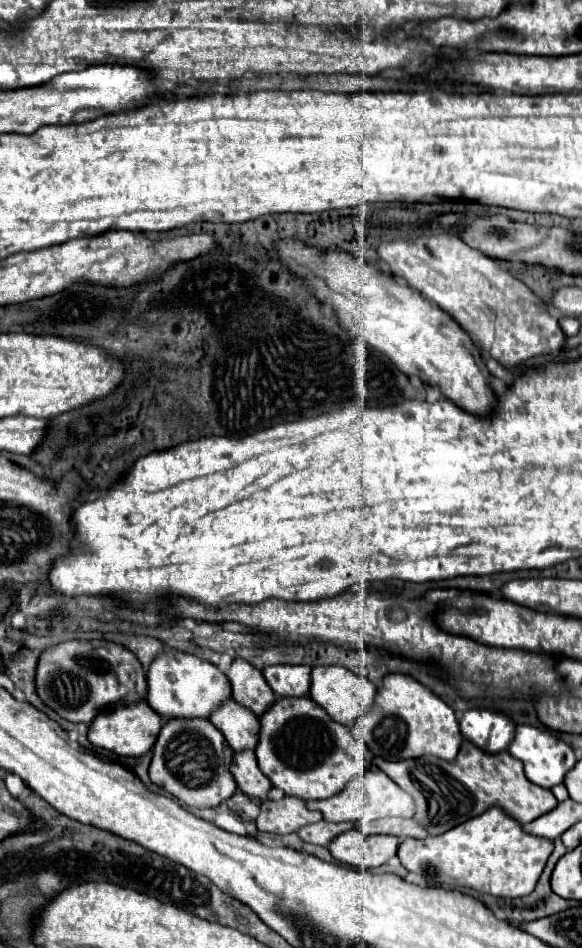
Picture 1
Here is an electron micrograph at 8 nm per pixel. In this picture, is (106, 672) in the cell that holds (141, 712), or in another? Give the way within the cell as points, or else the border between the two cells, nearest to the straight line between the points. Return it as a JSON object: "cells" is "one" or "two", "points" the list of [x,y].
{"cells":"two","points":[[88,724],[91,724],[91,721],[99,713],[118,707],[120,704],[131,704],[145,699]]}

